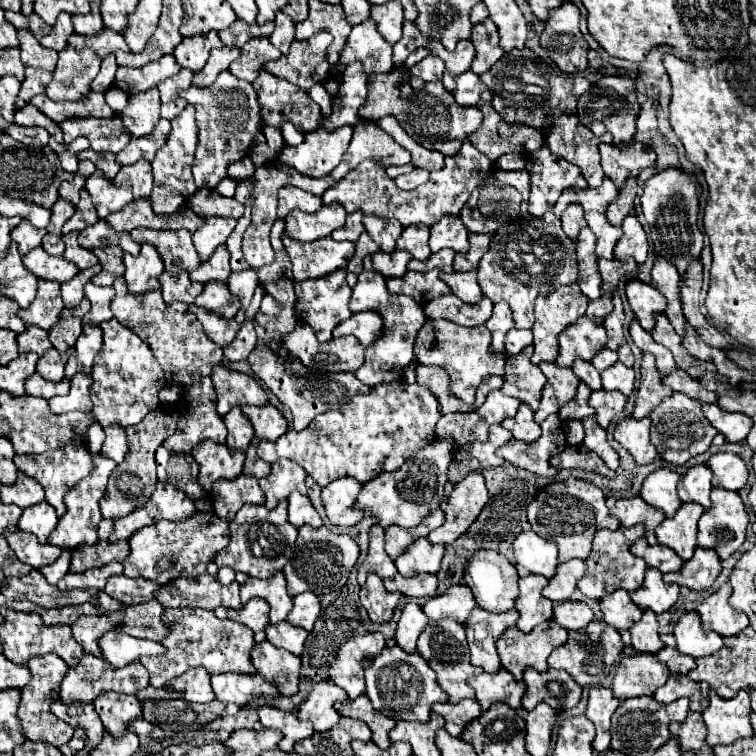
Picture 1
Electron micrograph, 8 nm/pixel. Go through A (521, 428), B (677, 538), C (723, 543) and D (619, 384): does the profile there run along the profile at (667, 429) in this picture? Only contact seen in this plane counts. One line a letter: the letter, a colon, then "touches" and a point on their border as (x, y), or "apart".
A: apart
B: apart
C: apart
D: apart

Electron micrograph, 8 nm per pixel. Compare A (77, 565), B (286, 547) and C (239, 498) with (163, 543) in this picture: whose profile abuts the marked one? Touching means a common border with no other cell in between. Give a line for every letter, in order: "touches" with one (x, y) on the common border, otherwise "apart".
A: touches (129, 551)
B: touches (228, 541)
C: touches (220, 517)

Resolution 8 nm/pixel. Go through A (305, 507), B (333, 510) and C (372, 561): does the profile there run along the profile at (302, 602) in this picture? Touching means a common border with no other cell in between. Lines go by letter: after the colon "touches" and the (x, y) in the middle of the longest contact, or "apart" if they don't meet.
A: apart
B: apart
C: apart

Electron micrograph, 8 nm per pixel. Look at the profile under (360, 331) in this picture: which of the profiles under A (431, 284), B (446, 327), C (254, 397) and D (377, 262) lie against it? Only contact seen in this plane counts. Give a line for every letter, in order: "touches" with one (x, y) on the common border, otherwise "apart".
A: apart
B: apart
C: apart
D: apart

